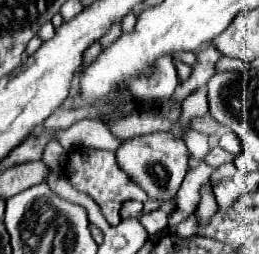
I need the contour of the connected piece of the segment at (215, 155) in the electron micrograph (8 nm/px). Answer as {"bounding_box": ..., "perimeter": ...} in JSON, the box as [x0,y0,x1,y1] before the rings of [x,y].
{"bounding_box":[203,146,233,168],"perimeter":[[[215,146],[207,156],[203,156],[203,162],[209,164],[209,166],[213,166],[213,168],[217,168],[219,164],[225,164],[229,160],[233,160],[233,156],[229,152],[225,152],[223,148],[219,148],[219,146]]]}

